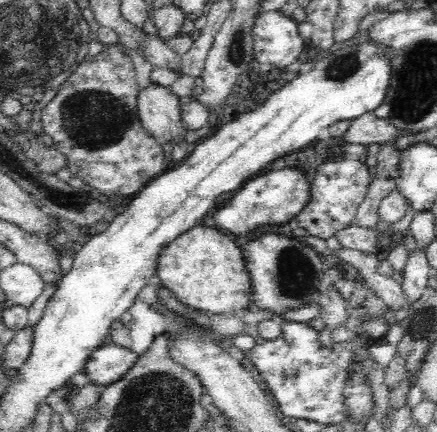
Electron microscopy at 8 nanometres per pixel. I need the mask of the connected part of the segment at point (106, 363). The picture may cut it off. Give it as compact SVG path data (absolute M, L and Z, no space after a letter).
M109 340L90 353L83 372L88 375L90 382L99 386L109 385L120 380L134 366L138 357L139 354L131 348Z

